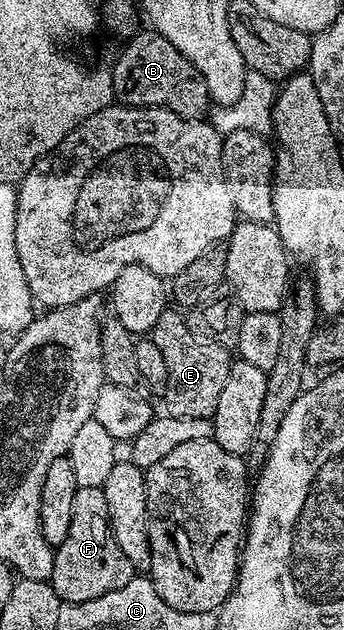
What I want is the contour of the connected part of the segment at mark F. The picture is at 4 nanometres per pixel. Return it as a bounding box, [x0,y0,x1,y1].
[50,488,134,603]

